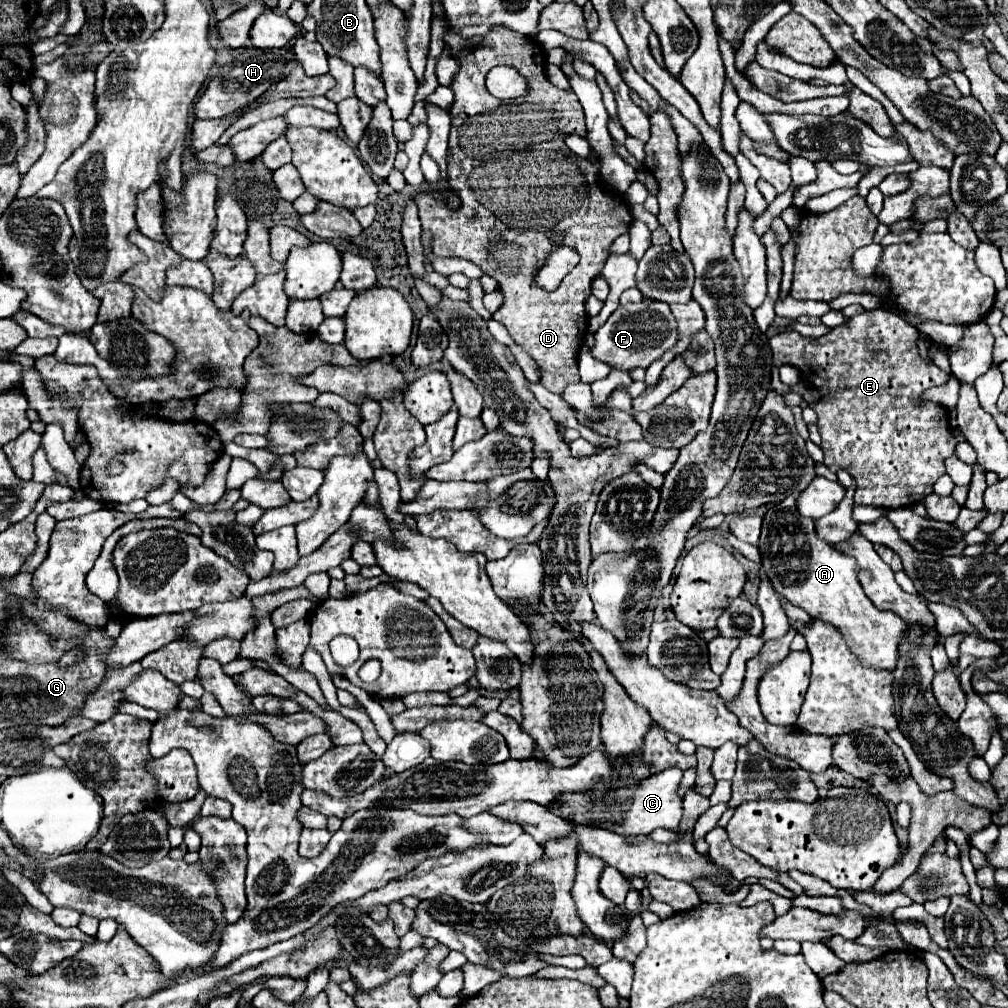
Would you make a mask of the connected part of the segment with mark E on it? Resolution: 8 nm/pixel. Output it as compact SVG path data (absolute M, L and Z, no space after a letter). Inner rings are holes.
M879 307L847 319L843 325L831 329L827 335L817 339L805 339L795 331L781 333L769 339L773 363L777 367L797 367L801 371L801 379L819 389L821 401L813 403L811 407L819 417L817 427L823 439L823 463L831 471L847 469L853 475L857 483L857 505L897 509L921 503L927 495L933 493L933 483L943 475L943 461L955 451L957 439L949 433L945 407L923 401L921 397L929 387L947 383L949 375L943 375L939 367L935 367L933 363L925 363L919 357L917 337L919 331L909 325L901 315Z

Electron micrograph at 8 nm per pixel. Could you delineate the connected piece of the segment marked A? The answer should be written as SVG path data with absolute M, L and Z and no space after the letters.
M787 495L765 513L759 551L763 569L781 597L805 609L813 619L835 625L851 639L851 649L863 665L887 671L895 669L899 637L907 629L907 623L899 615L881 611L871 603L857 579L855 557L819 539L813 519L797 513L797 495Z

